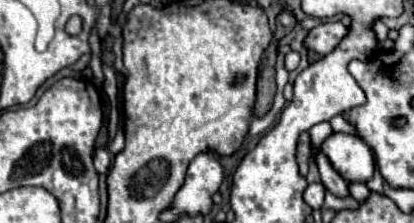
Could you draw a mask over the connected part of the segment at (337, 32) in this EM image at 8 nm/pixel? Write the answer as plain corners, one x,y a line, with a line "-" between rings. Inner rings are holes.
325,22
309,30
303,46
323,56
329,54
345,34
347,34
347,26
343,26
341,22

